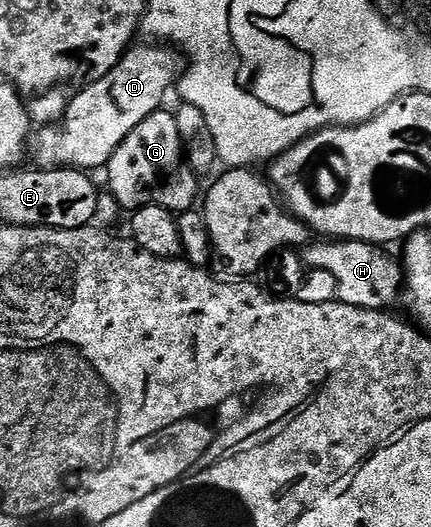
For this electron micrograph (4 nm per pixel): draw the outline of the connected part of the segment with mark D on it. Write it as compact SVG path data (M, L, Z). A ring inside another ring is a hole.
M146 43L126 50L124 56L100 79L89 82L78 94L69 98L61 121L46 123L33 134L28 142L28 157L39 169L105 170L116 147L148 115L163 108L166 92L176 85L174 57L169 48L158 43ZM167 49L167 50L166 50ZM87 88L87 89L86 89Z

